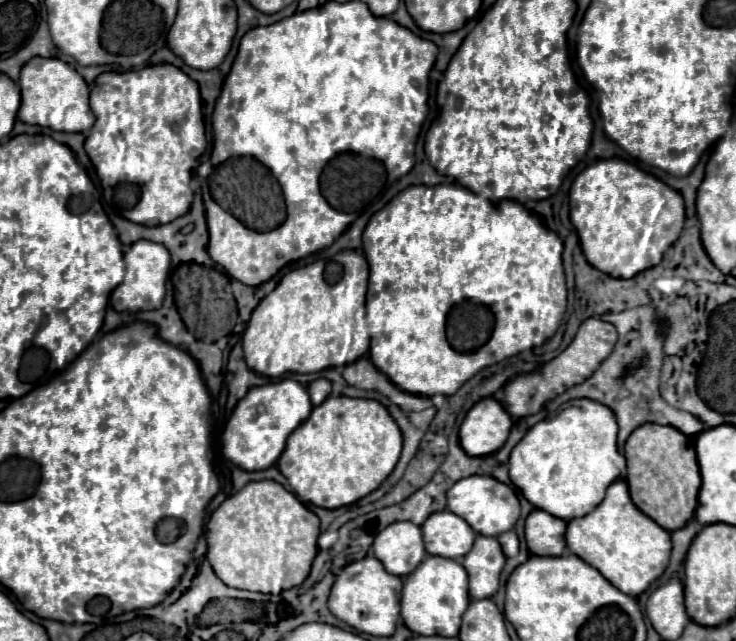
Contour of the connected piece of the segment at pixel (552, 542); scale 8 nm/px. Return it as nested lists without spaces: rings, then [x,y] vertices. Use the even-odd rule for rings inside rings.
[[[533,510],[525,522],[525,540],[529,552],[535,556],[565,554],[565,528],[565,520],[543,510]]]

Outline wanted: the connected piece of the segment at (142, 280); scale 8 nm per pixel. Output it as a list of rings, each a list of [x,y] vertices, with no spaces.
[[[139,240],[131,244],[125,252],[125,280],[111,294],[111,306],[117,312],[141,312],[157,310],[165,298],[165,282],[169,276],[171,256],[163,244],[151,240]]]

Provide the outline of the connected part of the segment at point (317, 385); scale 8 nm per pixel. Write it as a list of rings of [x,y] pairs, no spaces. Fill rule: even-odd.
[[[319,378],[319,380],[311,382],[307,390],[309,390],[309,398],[311,398],[313,406],[319,406],[331,394],[331,382],[325,378]]]

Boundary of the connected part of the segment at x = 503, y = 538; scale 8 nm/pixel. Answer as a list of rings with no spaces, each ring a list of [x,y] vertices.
[[[515,530],[503,532],[501,536],[497,536],[497,540],[499,540],[499,544],[501,544],[501,548],[503,548],[503,552],[505,552],[505,556],[507,556],[507,558],[511,558],[511,556],[517,556],[517,554],[519,554],[519,540],[517,540]]]

